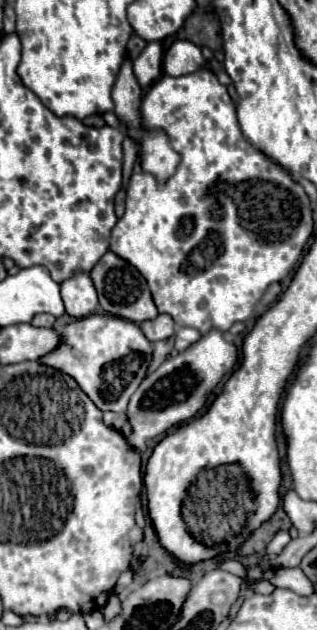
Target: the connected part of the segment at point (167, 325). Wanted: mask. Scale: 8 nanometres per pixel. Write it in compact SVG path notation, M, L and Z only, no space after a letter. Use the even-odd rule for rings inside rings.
M157 315L151 321L143 321L141 329L143 329L143 335L151 343L155 343L155 341L163 341L163 339L173 337L173 333L175 333L175 321L169 315Z

